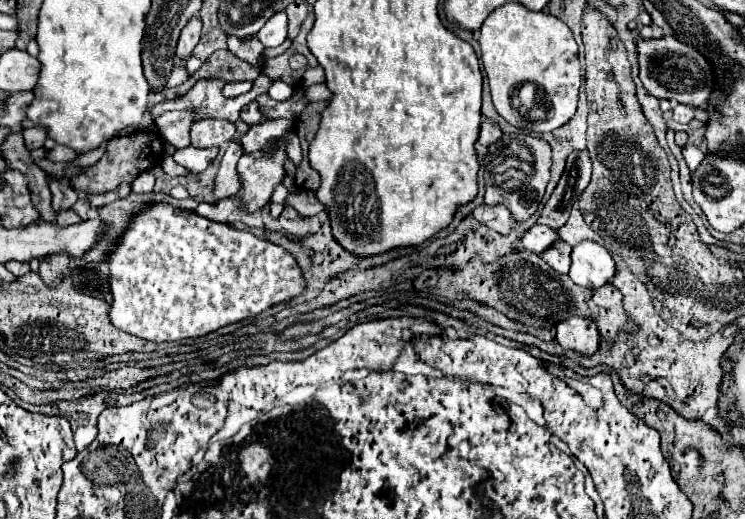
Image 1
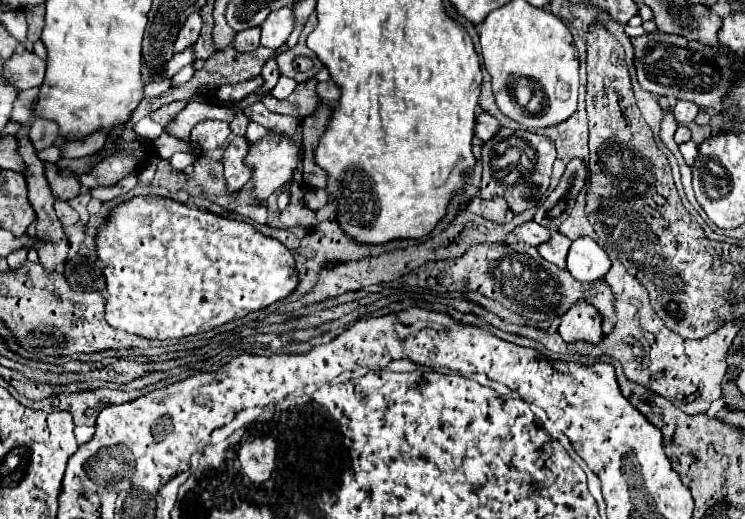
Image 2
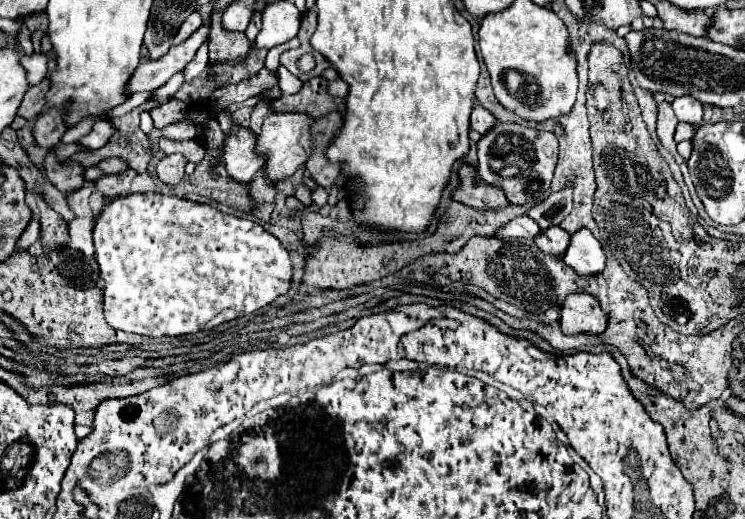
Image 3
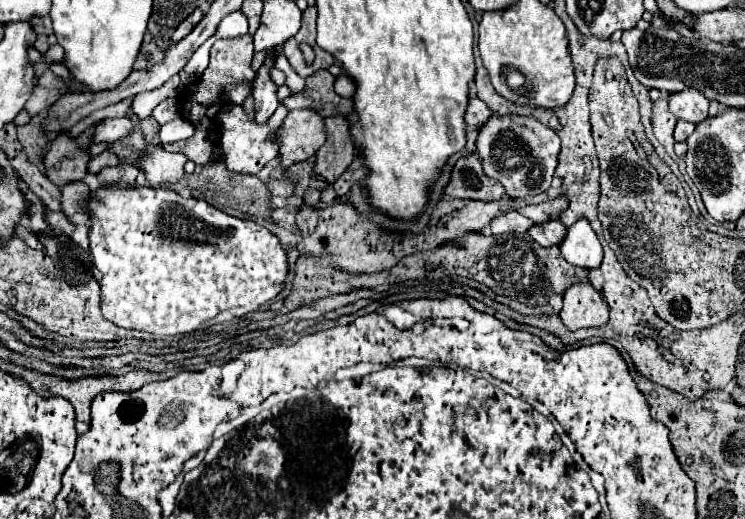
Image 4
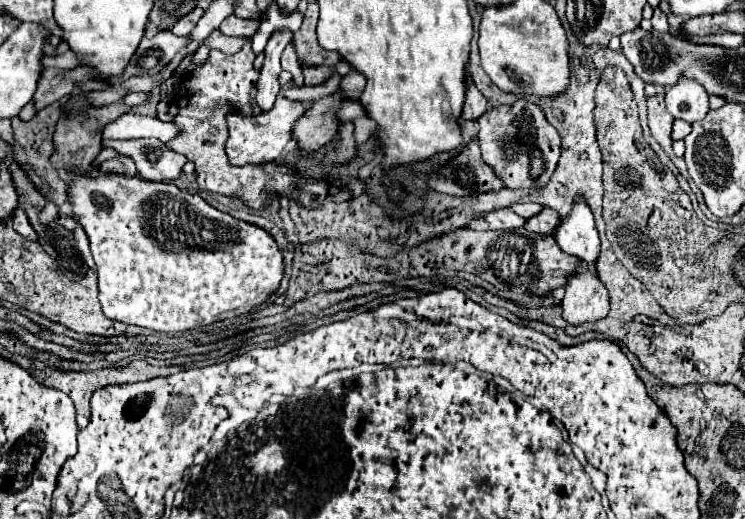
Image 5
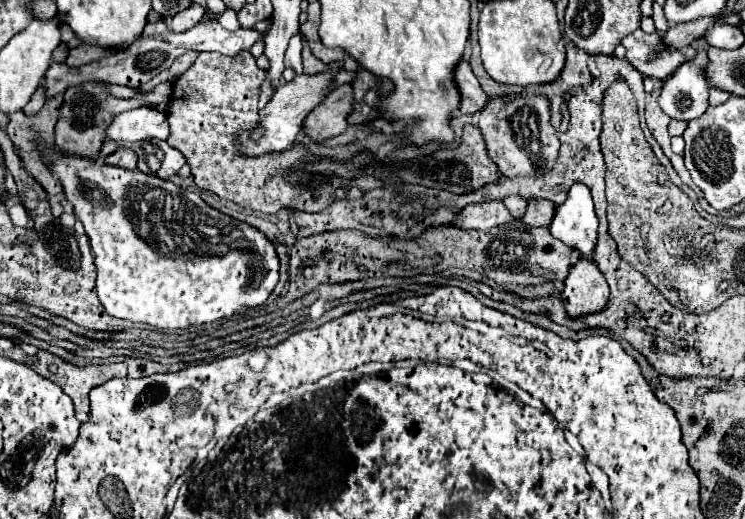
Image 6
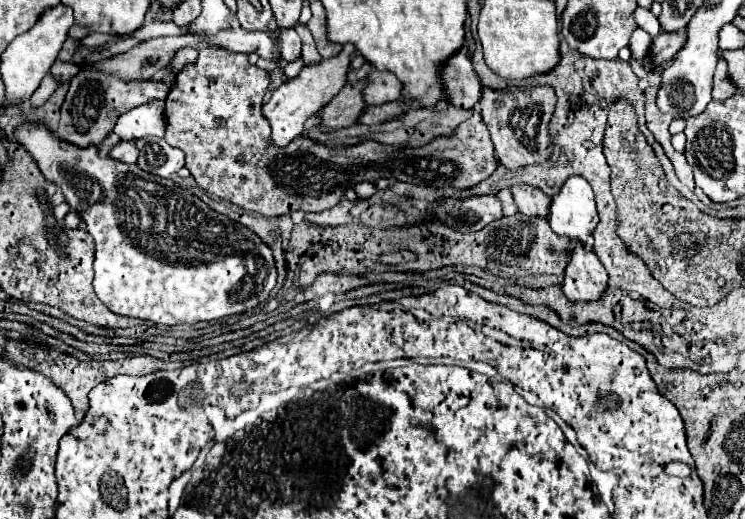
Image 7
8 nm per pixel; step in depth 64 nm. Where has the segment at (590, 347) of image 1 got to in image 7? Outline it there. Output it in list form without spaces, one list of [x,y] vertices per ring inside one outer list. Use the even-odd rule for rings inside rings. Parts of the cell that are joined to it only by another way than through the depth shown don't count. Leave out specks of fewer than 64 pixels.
[[[574,244],[572,258],[564,274],[564,296],[570,302],[594,302],[608,286],[606,270],[592,250],[582,244]]]

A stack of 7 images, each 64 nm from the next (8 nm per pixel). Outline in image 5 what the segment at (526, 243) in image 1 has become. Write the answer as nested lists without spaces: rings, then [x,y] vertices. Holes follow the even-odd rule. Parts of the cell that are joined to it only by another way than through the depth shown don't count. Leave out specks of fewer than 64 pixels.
[[[510,208],[490,212],[486,216],[486,222],[488,222],[490,230],[518,230],[518,228],[524,228],[524,224],[526,224],[526,220],[516,216]]]

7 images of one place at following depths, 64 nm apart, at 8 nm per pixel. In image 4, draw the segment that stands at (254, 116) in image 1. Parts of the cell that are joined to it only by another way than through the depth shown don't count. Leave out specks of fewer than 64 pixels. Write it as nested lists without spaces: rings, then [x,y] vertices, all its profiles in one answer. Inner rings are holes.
[[[292,110],[280,128],[280,164],[290,168],[296,162],[304,162],[316,154],[320,144],[324,144],[324,118],[316,110]]]

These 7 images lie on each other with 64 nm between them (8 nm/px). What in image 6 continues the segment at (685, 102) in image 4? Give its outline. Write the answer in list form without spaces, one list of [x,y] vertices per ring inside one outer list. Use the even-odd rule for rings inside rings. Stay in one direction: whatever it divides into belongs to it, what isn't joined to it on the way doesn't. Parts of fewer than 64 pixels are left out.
[[[698,38],[698,56],[682,64],[666,82],[660,94],[662,110],[674,120],[694,120],[700,118],[708,108],[708,86],[704,80],[704,66],[708,44]]]

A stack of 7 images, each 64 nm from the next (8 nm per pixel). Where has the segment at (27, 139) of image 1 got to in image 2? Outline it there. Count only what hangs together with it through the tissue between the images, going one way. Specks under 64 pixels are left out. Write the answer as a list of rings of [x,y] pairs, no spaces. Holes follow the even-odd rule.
[[[36,118],[32,122],[32,126],[30,126],[28,138],[30,138],[30,142],[32,142],[32,146],[36,150],[42,150],[42,148],[52,146],[52,142],[58,138],[56,130],[58,130],[58,126],[54,122],[44,120],[44,118]]]

